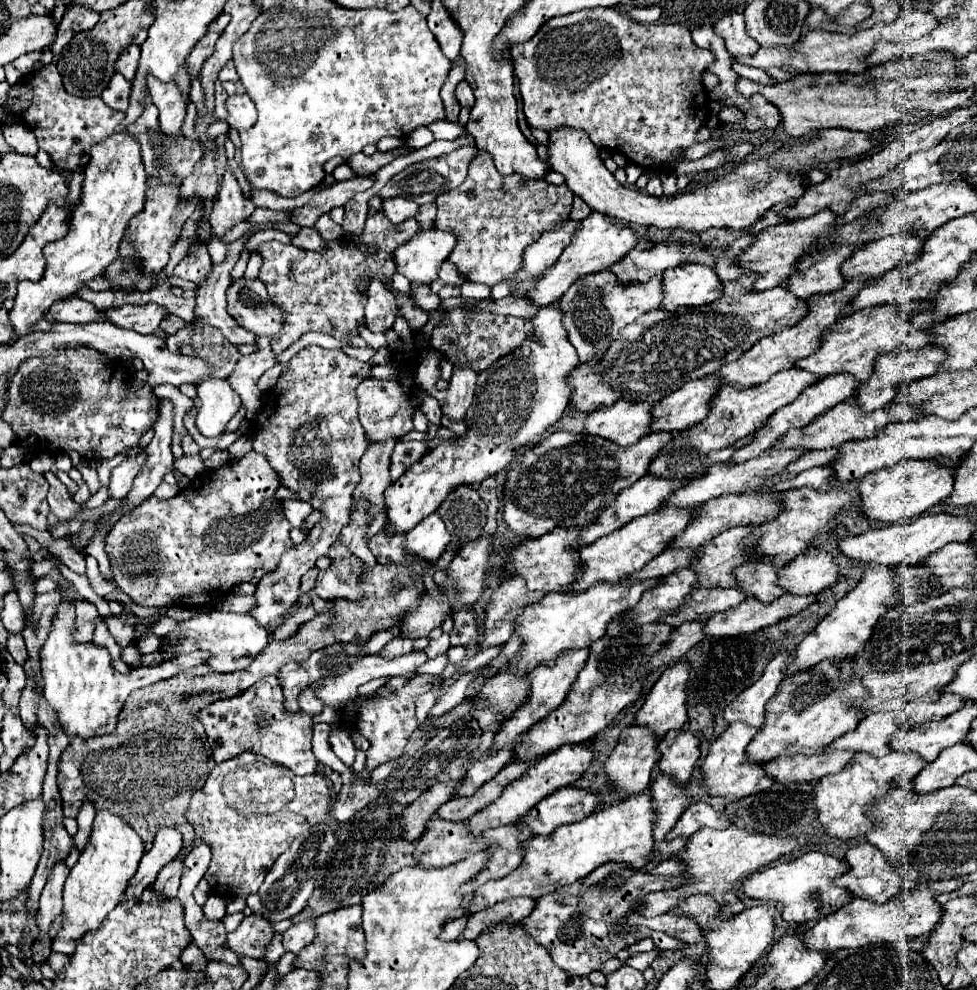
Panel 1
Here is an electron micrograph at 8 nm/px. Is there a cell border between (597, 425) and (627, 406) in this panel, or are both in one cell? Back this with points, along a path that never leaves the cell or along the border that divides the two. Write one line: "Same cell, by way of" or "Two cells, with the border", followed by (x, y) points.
Same cell, by way of (594, 423)

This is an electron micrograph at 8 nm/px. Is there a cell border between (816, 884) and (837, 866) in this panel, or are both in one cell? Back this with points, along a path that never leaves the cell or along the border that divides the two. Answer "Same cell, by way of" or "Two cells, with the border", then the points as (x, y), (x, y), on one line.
Same cell, by way of (814, 878)

